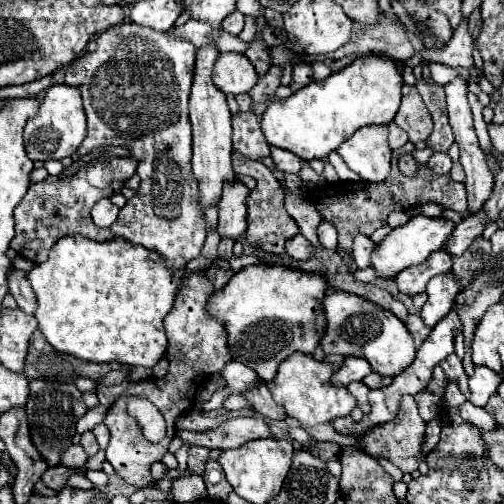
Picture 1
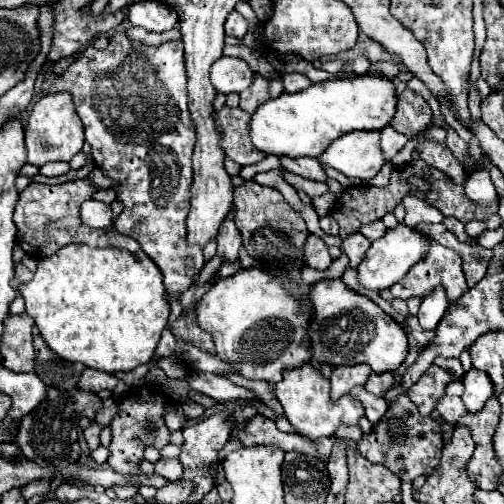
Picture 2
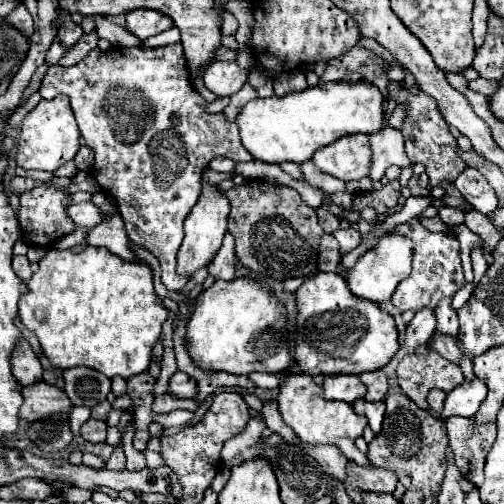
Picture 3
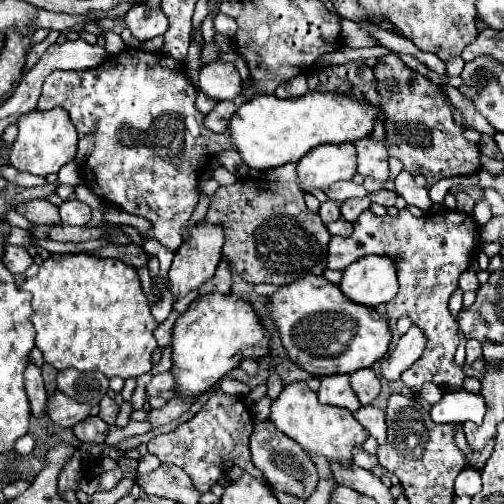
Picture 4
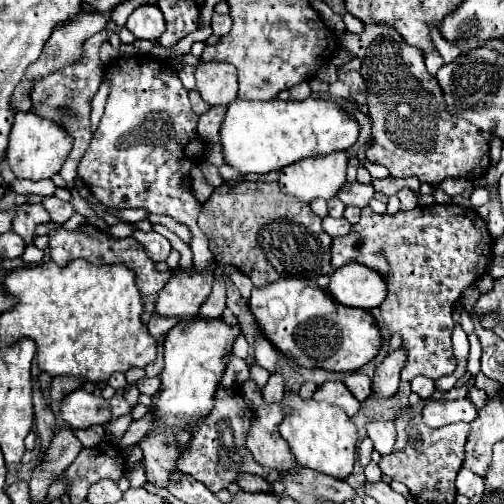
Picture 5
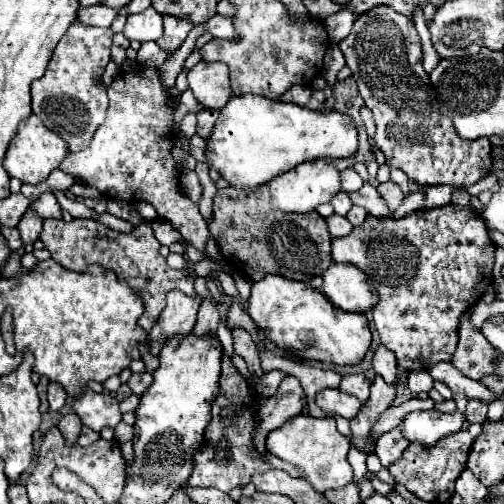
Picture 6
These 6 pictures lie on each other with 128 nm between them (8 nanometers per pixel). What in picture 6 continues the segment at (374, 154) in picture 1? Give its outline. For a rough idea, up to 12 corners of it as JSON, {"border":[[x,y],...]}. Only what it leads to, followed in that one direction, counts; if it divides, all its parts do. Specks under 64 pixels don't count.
{"border":[[328,160],[268,182],[272,208],[306,214],[340,192]]}

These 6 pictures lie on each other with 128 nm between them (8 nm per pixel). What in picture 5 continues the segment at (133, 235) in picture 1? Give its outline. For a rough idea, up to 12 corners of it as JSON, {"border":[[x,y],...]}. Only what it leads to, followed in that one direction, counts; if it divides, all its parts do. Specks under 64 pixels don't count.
{"border":[[108,66],[106,110],[78,176],[108,208],[196,224],[204,146],[176,70]]}

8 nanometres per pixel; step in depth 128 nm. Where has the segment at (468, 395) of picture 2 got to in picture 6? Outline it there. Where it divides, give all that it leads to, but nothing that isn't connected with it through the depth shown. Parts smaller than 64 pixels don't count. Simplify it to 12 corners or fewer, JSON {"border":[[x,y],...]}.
{"border":[[410,412],[402,436],[426,448],[462,428],[462,412]]}

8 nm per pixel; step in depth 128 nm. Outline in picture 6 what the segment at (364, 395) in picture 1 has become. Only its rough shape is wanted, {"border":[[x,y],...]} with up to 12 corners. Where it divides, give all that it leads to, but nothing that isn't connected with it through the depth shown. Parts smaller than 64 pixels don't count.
{"border":[[400,426],[382,434],[376,456],[388,468],[408,448]]}

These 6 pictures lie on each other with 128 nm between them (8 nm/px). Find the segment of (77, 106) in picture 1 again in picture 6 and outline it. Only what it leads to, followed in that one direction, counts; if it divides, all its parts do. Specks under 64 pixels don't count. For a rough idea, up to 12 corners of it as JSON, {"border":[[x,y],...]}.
{"border":[[32,114],[6,152],[12,178],[40,184],[68,146]]}

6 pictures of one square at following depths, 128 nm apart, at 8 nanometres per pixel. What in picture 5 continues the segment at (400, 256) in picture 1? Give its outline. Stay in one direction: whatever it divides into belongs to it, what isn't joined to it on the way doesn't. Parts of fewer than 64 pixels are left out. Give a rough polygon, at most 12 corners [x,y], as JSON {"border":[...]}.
{"border":[[356,262],[330,276],[336,302],[378,308],[388,294],[380,274]]}

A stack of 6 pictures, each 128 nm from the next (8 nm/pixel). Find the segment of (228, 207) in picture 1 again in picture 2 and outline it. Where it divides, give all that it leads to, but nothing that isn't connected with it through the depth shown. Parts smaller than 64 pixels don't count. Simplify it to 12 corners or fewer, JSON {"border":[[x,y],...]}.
{"border":[[232,214],[220,226],[218,256],[234,264],[242,240]]}

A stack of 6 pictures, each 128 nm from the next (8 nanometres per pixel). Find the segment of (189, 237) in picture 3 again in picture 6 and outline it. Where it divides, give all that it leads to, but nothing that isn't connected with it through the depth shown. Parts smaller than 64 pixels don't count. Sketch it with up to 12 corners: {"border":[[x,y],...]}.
{"border":[[168,292],[166,308],[148,334],[188,336],[202,302]]}

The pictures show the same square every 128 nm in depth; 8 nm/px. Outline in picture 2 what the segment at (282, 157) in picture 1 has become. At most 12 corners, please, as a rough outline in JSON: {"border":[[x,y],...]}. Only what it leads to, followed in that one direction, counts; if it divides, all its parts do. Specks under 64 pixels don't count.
{"border":[[280,158],[298,176],[328,182],[316,158]]}

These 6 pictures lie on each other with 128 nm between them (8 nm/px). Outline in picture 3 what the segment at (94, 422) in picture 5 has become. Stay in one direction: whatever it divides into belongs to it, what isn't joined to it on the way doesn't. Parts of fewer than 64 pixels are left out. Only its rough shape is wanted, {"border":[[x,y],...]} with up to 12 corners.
{"border":[[46,382],[22,388],[20,418],[68,416],[72,402]]}

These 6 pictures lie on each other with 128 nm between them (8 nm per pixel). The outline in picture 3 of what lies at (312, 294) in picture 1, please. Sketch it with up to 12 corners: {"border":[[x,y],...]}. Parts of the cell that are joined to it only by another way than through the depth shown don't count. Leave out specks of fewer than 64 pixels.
{"border":[[250,278],[202,290],[186,324],[204,372],[292,366],[286,310]]}

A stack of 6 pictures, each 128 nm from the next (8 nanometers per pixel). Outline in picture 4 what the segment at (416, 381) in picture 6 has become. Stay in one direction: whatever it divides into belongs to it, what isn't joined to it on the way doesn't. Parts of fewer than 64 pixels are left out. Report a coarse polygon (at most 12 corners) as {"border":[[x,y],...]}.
{"border":[[432,382],[424,384],[420,398],[428,404],[440,400],[442,390]]}

